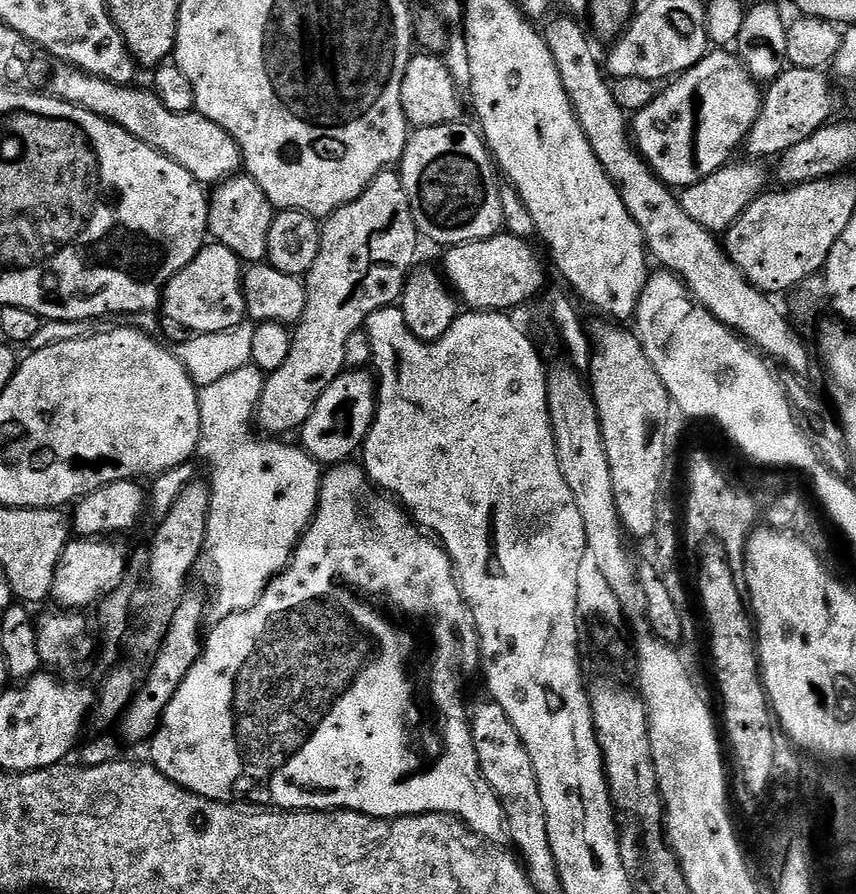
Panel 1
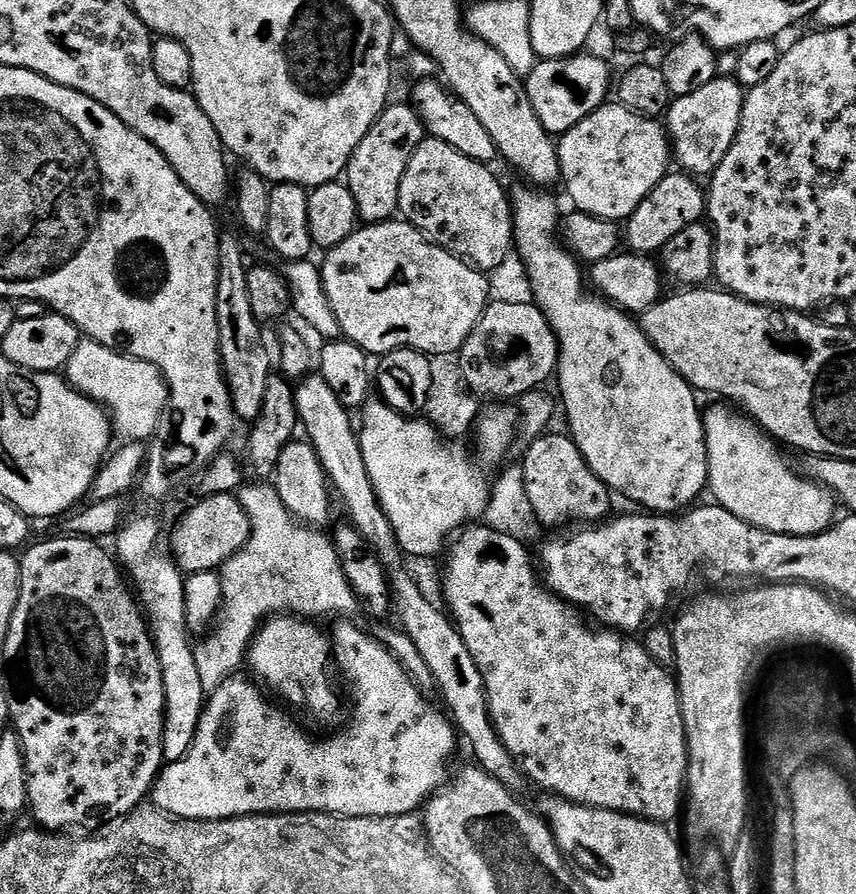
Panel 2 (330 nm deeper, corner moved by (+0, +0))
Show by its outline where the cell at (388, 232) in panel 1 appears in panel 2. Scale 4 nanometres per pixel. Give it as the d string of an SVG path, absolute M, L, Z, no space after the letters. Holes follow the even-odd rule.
M392 102L377 118L374 126L370 126L366 138L358 142L358 150L354 150L348 163L346 183L356 203L356 215L365 225L383 224L397 215L402 174L406 174L406 166L414 150L418 150L425 138L424 124L411 103Z

